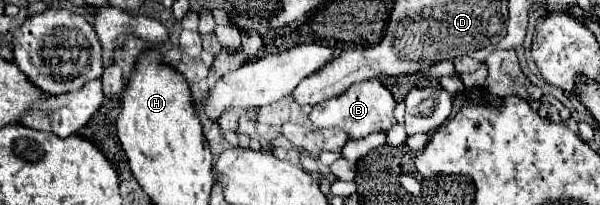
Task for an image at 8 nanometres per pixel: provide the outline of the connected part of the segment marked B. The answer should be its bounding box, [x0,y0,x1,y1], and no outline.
[309,77,397,139]

